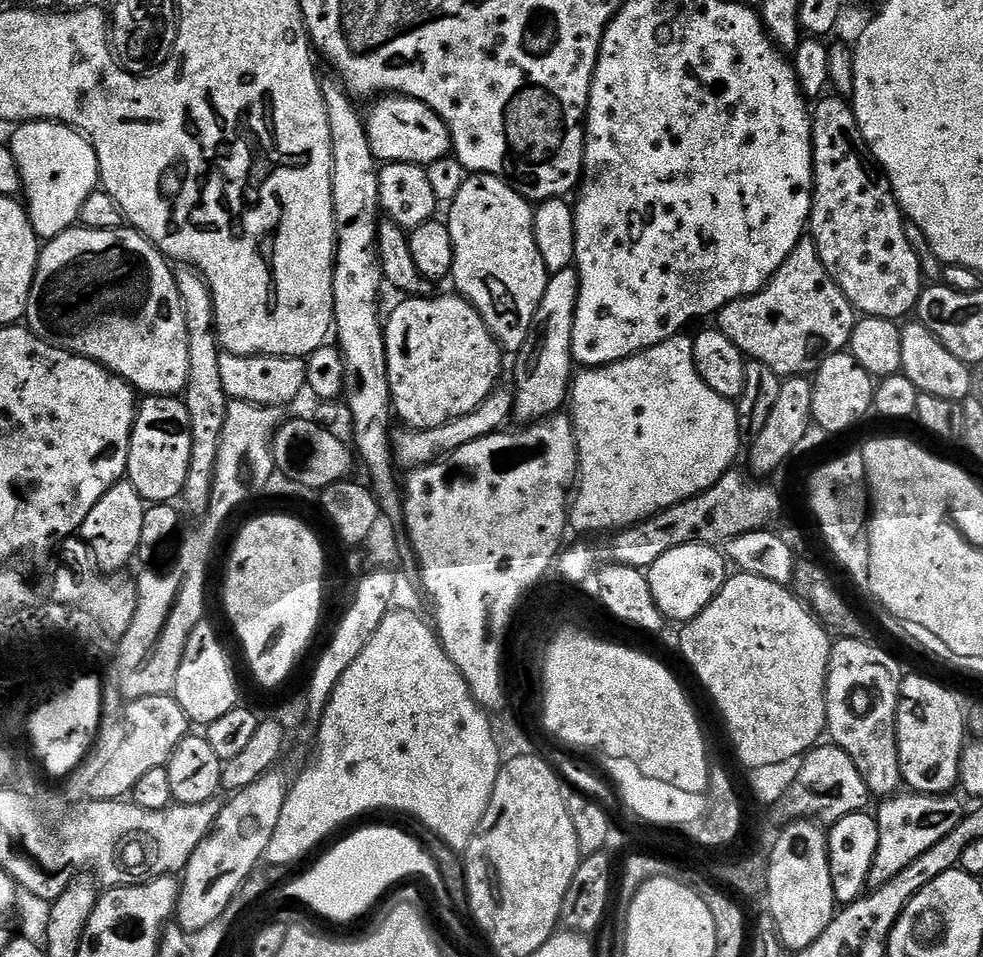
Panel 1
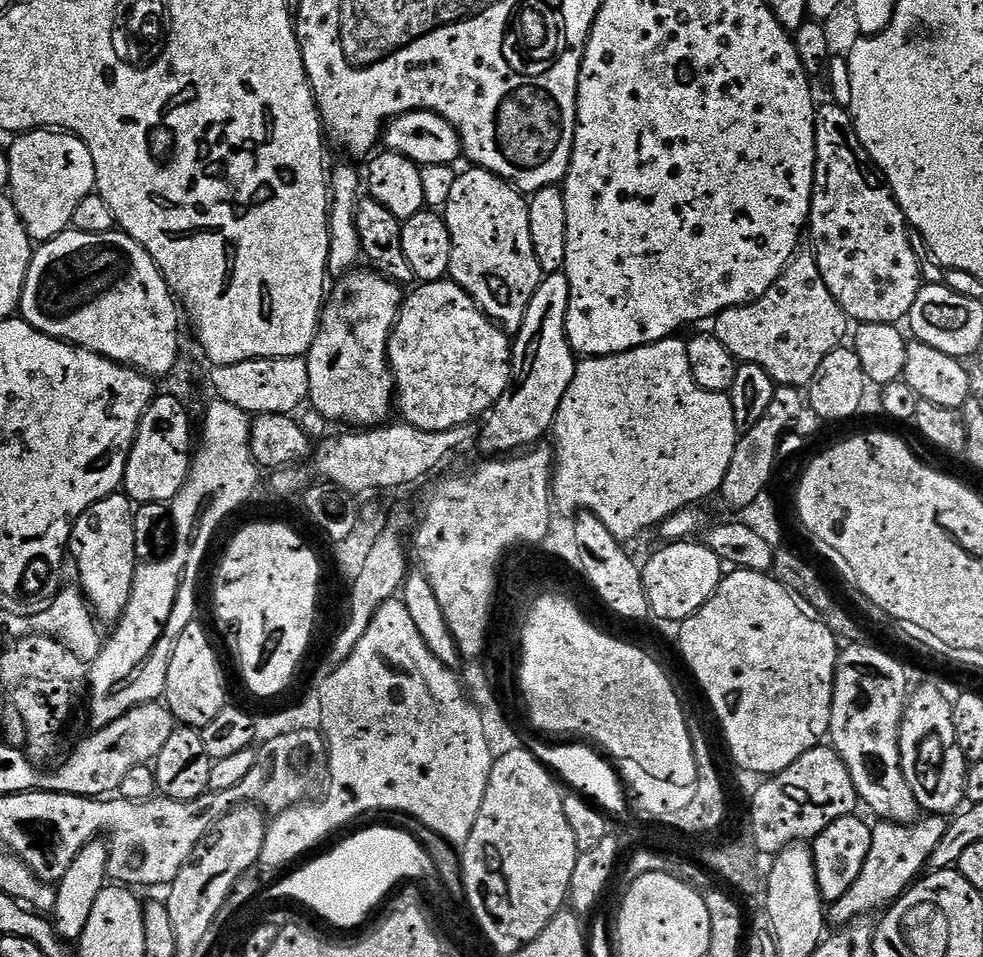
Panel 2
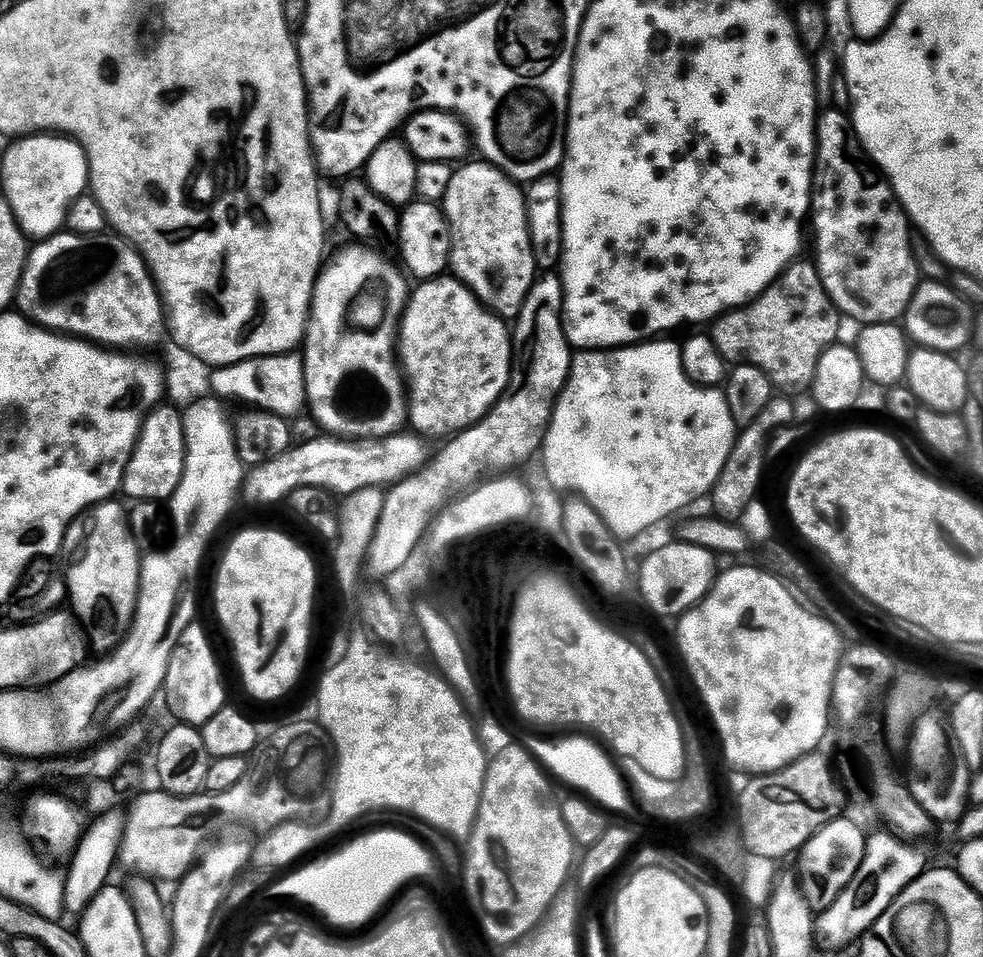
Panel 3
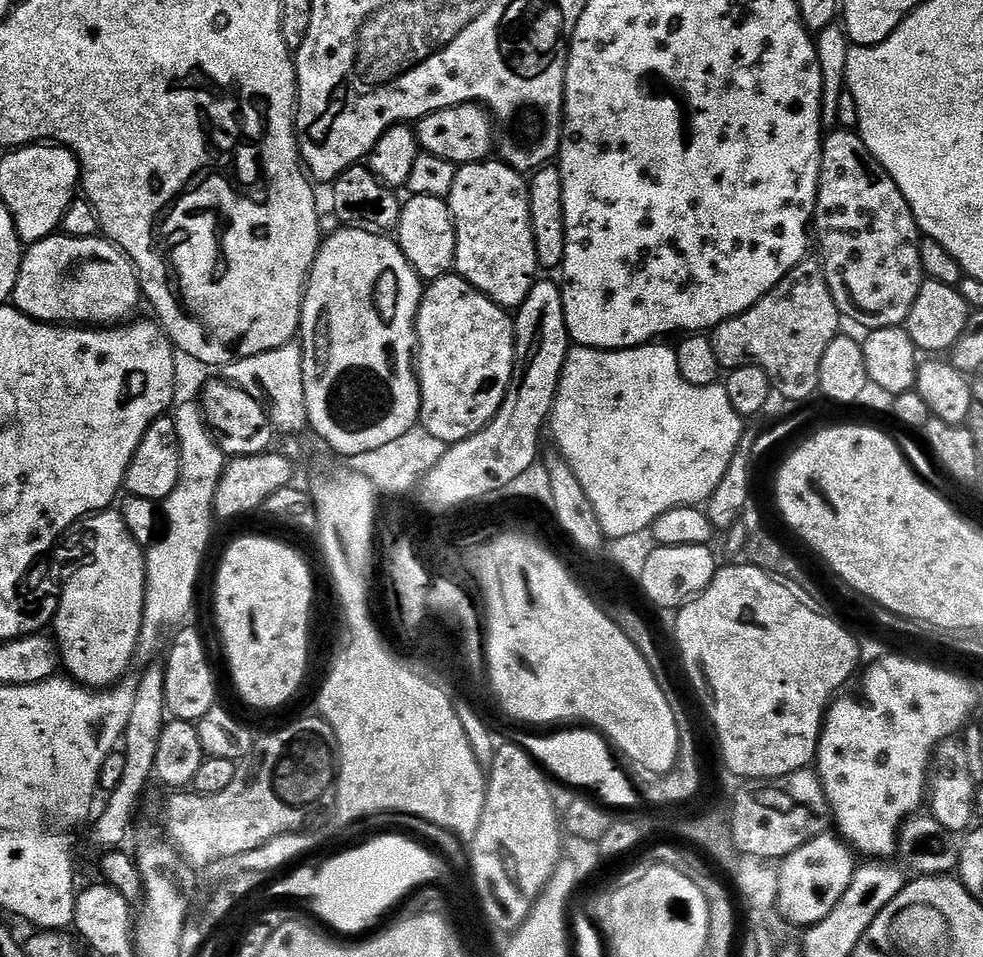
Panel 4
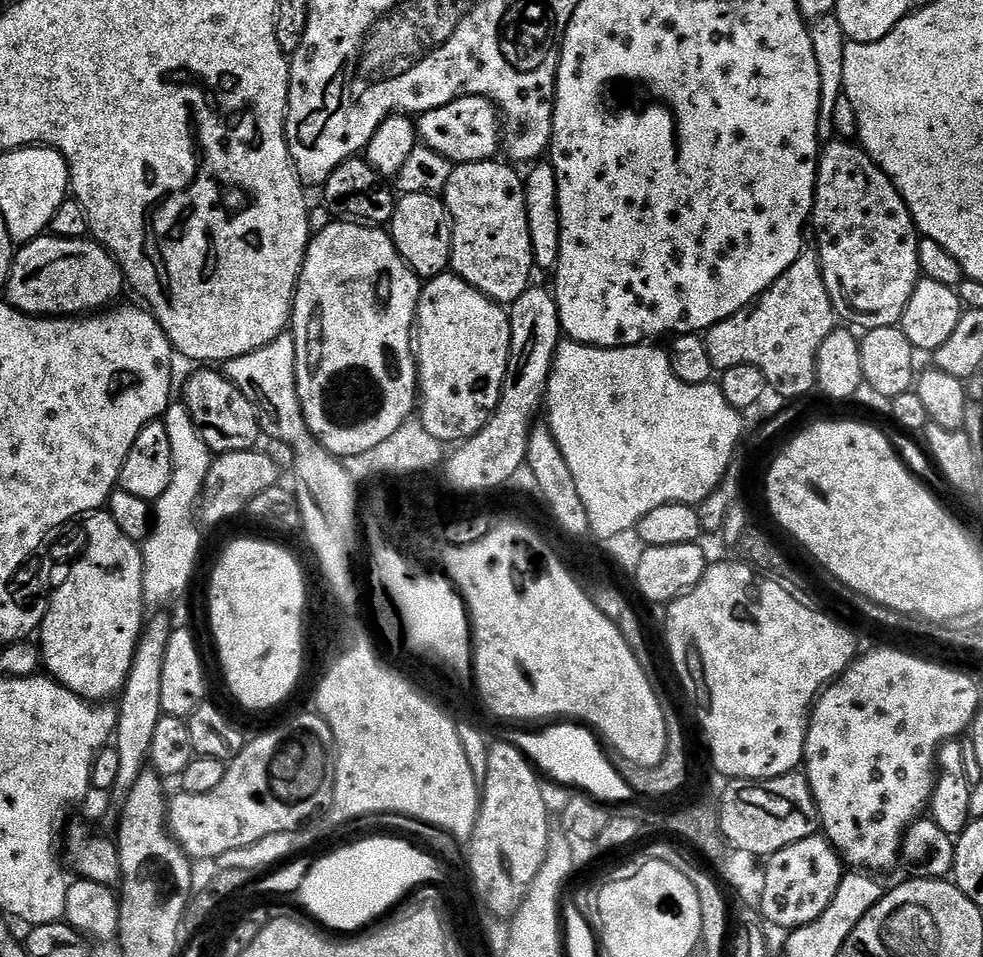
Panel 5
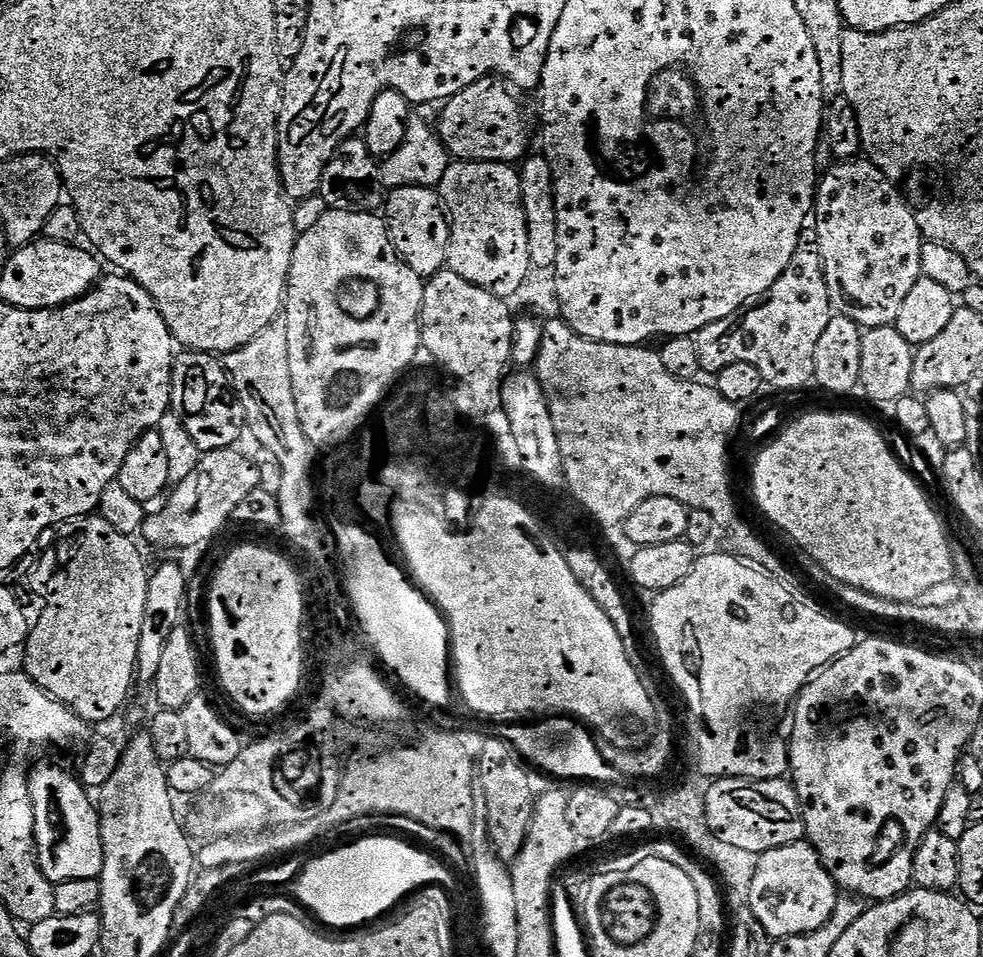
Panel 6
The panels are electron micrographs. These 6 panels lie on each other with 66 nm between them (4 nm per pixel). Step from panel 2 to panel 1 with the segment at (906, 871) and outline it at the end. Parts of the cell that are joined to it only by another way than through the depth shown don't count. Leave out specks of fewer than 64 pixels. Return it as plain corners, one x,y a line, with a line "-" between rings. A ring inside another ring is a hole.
905,791
905,796
894,794
883,801
874,815
878,822
878,854
874,858
874,866
870,877
871,883
881,886
897,876
916,858
922,858
926,850
938,846
942,838
946,838
959,826
966,815
965,801
955,800
955,795
926,796
923,792

